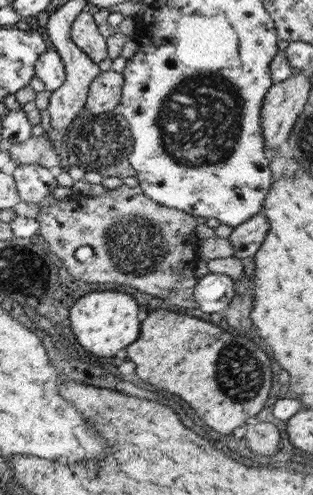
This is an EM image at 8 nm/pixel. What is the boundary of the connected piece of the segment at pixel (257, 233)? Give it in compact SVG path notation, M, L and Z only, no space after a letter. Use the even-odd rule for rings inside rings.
M260 212L236 225L228 235L232 255L236 258L252 256L266 236L268 223Z

